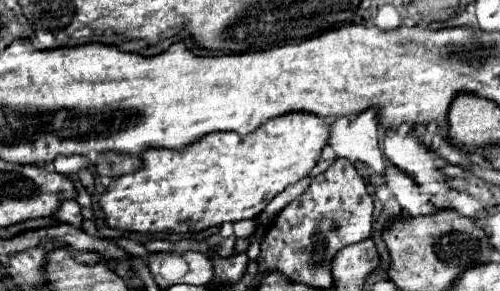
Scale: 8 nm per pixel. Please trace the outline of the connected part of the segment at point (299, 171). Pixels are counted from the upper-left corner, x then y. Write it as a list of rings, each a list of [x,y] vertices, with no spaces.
[[[297,111],[295,115],[281,115],[279,119],[269,119],[263,127],[259,127],[259,131],[251,133],[251,135],[245,135],[245,137],[237,137],[235,133],[211,133],[211,135],[205,135],[203,139],[187,145],[187,149],[170,150],[170,149],[148,149],[143,153],[143,169],[137,171],[137,173],[131,173],[131,175],[123,175],[121,179],[115,179],[107,191],[103,193],[101,197],[101,209],[105,213],[105,219],[111,227],[117,227],[117,229],[123,229],[123,231],[139,231],[139,233],[153,233],[153,231],[175,231],[179,233],[179,221],[193,221],[193,229],[195,231],[201,231],[201,229],[207,229],[211,225],[223,225],[225,221],[241,221],[241,219],[253,219],[255,215],[259,215],[267,203],[277,195],[281,193],[287,185],[291,183],[297,183],[299,179],[307,177],[311,173],[311,169],[317,165],[319,157],[321,157],[321,151],[323,147],[327,145],[327,139],[331,135],[331,123],[327,123],[325,119],[319,119],[319,115],[303,115],[303,111]]]

